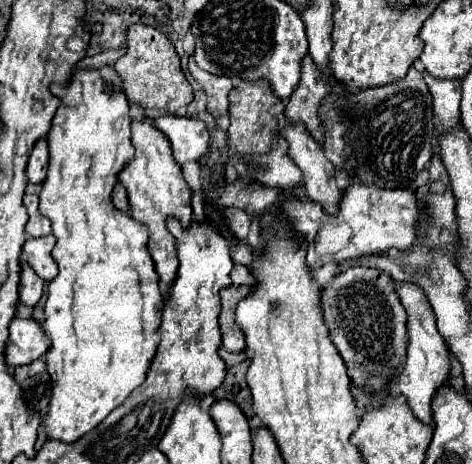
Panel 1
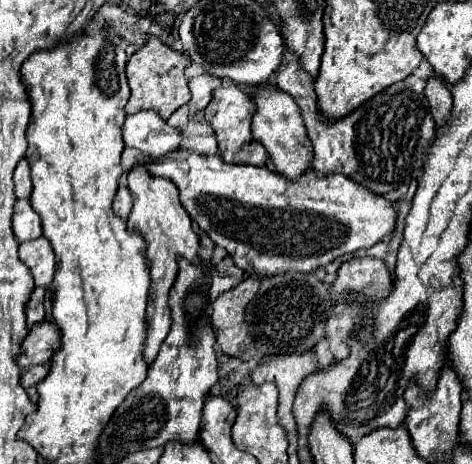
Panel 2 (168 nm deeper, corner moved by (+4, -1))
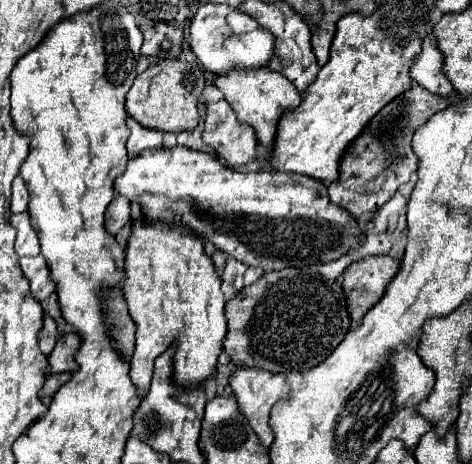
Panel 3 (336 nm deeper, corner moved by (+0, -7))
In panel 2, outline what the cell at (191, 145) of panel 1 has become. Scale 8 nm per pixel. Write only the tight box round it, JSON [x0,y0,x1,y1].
[124,110,396,276]

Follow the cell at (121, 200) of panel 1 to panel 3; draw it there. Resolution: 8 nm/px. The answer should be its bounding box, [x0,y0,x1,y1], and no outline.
[104,196,130,236]

